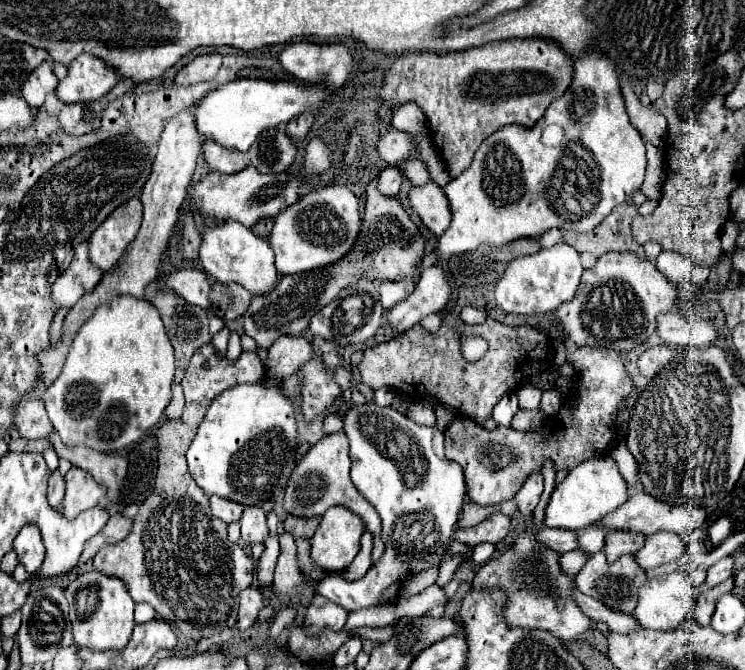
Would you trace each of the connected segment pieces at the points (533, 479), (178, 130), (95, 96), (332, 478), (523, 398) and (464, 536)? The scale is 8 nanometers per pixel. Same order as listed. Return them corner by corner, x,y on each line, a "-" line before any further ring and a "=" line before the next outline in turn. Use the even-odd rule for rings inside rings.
535,472
525,480
521,490
515,494
518,510
523,514
531,514
540,500
541,492
543,492
543,476
541,472
=
185,108
179,114
175,114
173,118
163,122
163,132
161,132
161,138
157,142
157,156
153,160
151,174
149,174
149,178
141,190
141,202
143,202
141,230
137,234
137,238
129,244
125,254
119,258
119,262
115,264
111,274
109,272
103,274
101,282
95,286
95,290
91,294
87,294
87,298
81,298
69,310
69,314
65,316
61,342
57,346
49,346
47,350
43,350
43,354
39,354
39,362
43,368
41,378
43,378
45,386
49,386
59,376
59,370
63,368
63,362
67,358
67,350
71,348
71,342
73,342
75,334
79,332
79,326
83,326
83,322
103,302
109,302
111,298
123,296
123,294
129,294
133,298
143,298
149,284
153,284
155,278
159,276
159,266
161,266
165,250
169,246
173,226
179,218
179,208
187,196
187,188
191,186
195,164
197,164
197,158
201,156
203,140
205,140
203,134
199,134
199,130
195,130
195,110
193,108
=
81,54
69,64
69,74
57,86
57,96
65,104
95,102
113,90
121,80
113,66
103,62
103,58
93,58
93,54
=
337,432
337,434
321,438
315,446
311,446
311,450
297,464
295,474
291,476
285,490
283,510
297,518
311,518
311,516
323,516
331,506
345,506
365,522
365,528
373,536
381,538
379,514
375,514
373,506
367,504
365,498
357,492
357,488
351,484
349,466
351,462
349,462
347,436
343,432
=
523,388
523,390
517,392
517,396
519,396
519,408
537,410
539,404
541,404
543,390
539,390
539,388
=
493,514
487,520
483,520
481,524
473,526
473,528
459,528
455,532
455,540
461,544
467,544
471,548
475,548
481,542
491,542
491,544
499,544
507,532
511,528
511,518
505,514

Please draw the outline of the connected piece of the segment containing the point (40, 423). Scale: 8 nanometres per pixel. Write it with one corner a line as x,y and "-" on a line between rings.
37,396
21,400
19,408
15,410
15,426
17,426
19,434
27,440
47,438
53,432
53,426
47,418
43,400

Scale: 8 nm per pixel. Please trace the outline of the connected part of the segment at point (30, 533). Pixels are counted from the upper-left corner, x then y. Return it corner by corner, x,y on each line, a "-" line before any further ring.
23,526
23,530
15,538
15,552
29,574
39,570
45,558
45,546
37,526

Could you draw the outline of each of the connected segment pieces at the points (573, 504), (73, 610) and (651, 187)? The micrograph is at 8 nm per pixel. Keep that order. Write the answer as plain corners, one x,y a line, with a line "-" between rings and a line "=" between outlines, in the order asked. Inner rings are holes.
593,456
581,464
577,464
567,478
555,486
549,504
545,508
543,524
549,528
565,528
565,530
583,530
611,510
617,510
627,500
627,484
621,478
615,462
609,456
=
91,570
77,576
67,586
65,596
69,600
69,618
73,626
73,636
75,642
79,642
79,646
103,652
103,650
121,650
129,642
135,626
133,622
135,602
129,596
129,590
123,580
=
645,140
645,148
647,148
649,166
647,166
647,176
645,176
645,182
643,182
641,190
645,192
645,196
649,200
659,200
661,186
663,186
663,180
665,180
665,160
663,160
661,150
655,148
647,140

